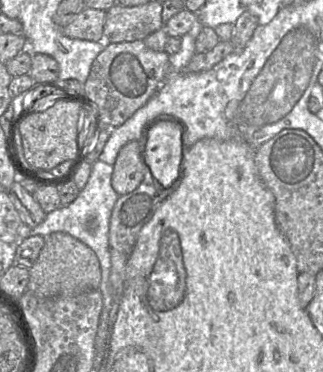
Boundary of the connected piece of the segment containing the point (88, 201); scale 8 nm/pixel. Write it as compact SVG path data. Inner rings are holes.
M99 159L96 160L92 164L91 174L85 187L72 203L47 213L44 220L34 228L30 228L24 223L23 228L19 230L16 236L16 239L23 240L35 235L46 236L54 232L64 232L86 244L99 259L102 278L98 290L101 292L102 298L108 298L110 305L113 304L113 301L109 281L111 259L108 232L111 213L119 197L111 184L112 173L113 165L106 164Z

